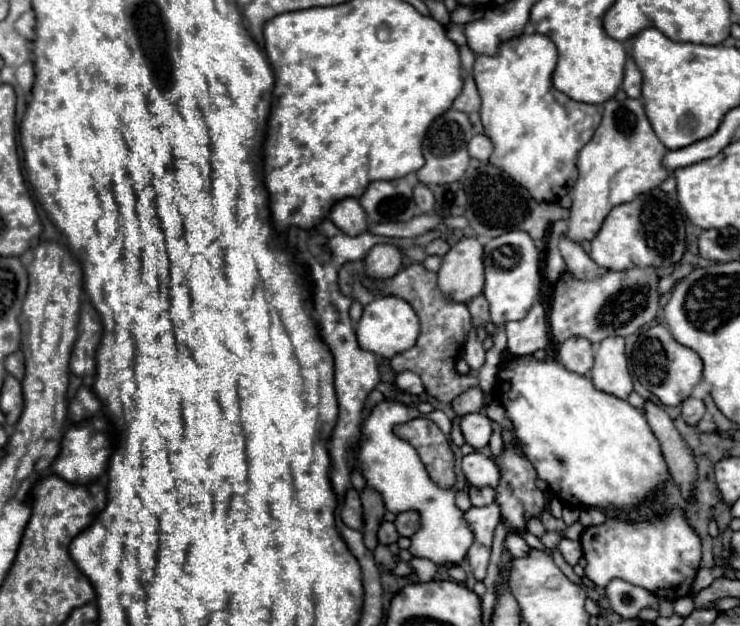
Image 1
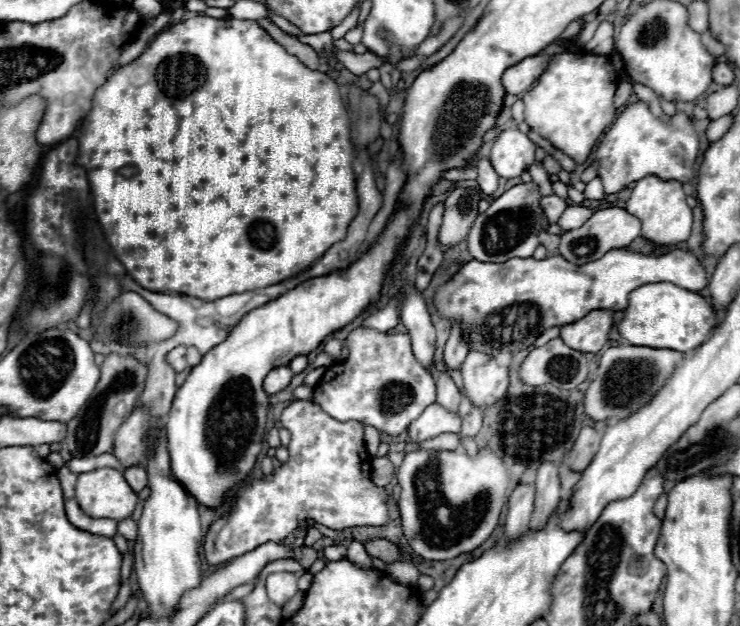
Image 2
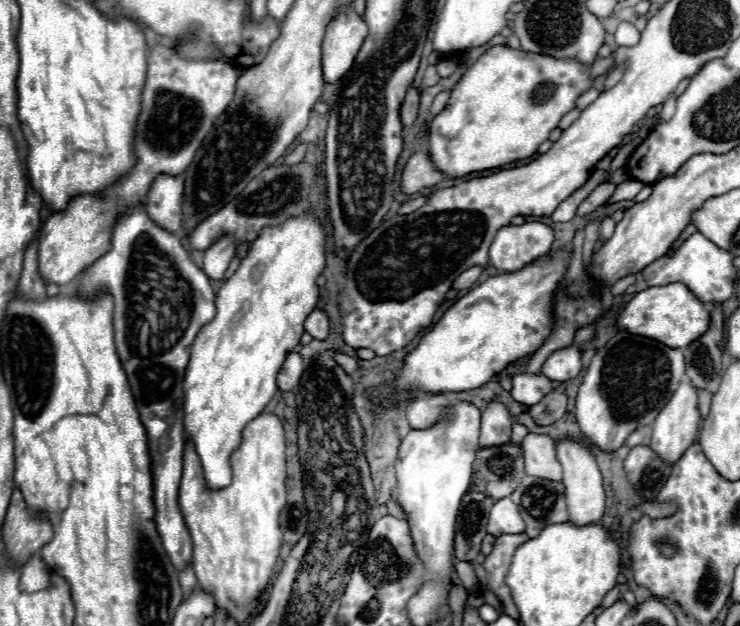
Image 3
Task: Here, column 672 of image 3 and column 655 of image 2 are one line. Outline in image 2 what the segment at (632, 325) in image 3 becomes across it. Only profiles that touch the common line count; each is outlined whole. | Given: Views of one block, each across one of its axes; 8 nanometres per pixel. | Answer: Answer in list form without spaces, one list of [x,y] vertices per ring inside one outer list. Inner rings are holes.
[[[654,282],[636,288],[630,294],[630,304],[624,310],[624,320],[618,330],[622,338],[632,346],[650,346],[650,348],[670,348],[676,352],[692,352],[704,344],[710,332],[720,324],[710,300],[674,286],[672,282]]]

